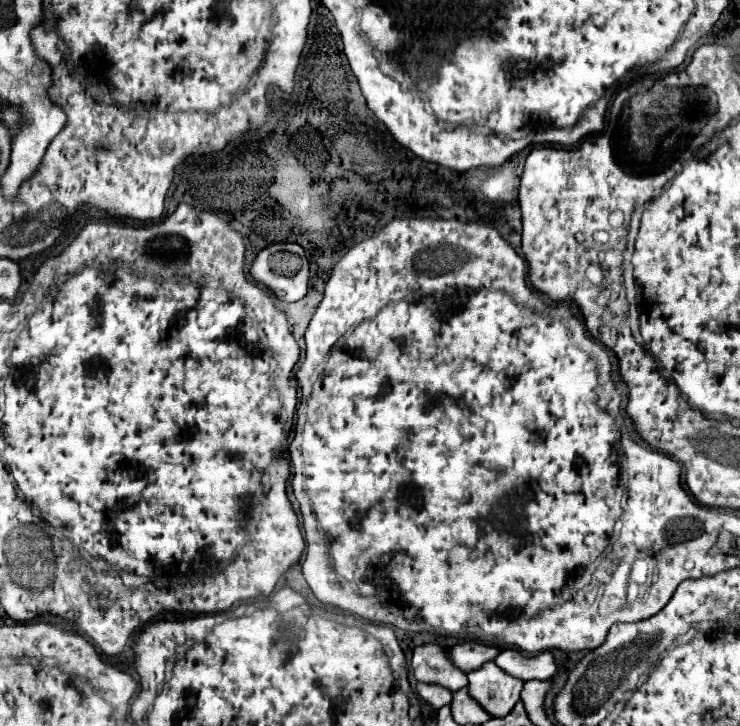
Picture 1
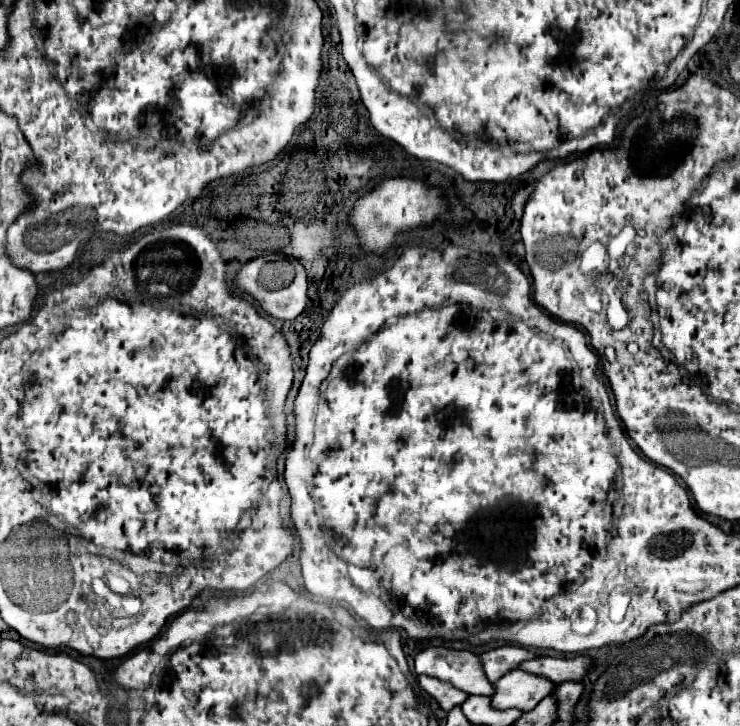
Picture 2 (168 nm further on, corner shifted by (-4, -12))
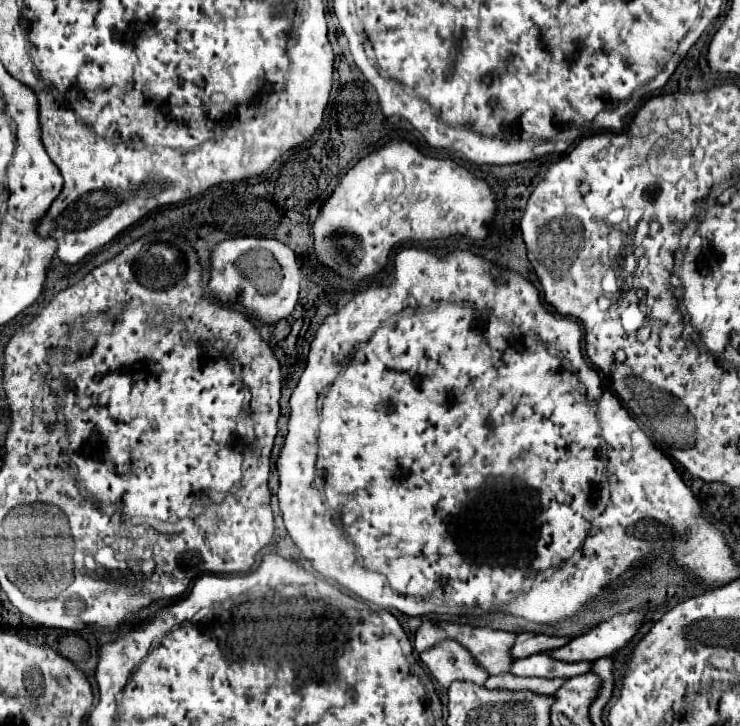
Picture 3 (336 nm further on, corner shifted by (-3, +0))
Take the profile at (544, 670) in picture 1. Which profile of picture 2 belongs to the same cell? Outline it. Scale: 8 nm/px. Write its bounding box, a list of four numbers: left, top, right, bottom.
[520,656,592,684]

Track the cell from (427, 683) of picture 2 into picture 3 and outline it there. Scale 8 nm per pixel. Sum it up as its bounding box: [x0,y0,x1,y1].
[421,640,489,688]

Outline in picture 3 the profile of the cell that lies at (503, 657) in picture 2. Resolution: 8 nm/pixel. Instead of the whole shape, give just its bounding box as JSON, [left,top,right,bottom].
[509,632,569,660]

